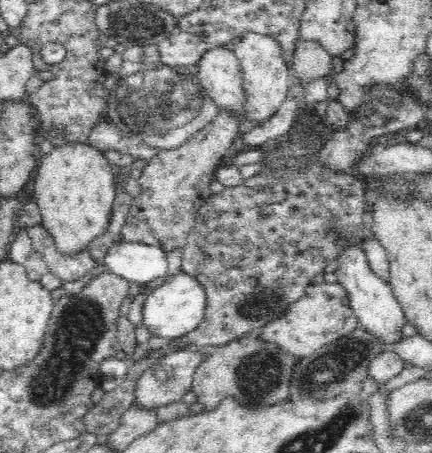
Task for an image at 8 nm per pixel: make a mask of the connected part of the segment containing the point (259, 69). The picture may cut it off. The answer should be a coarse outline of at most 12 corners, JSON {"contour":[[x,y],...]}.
{"contour":[[243,33],[248,121],[259,126],[288,99],[289,65],[276,38]]}

